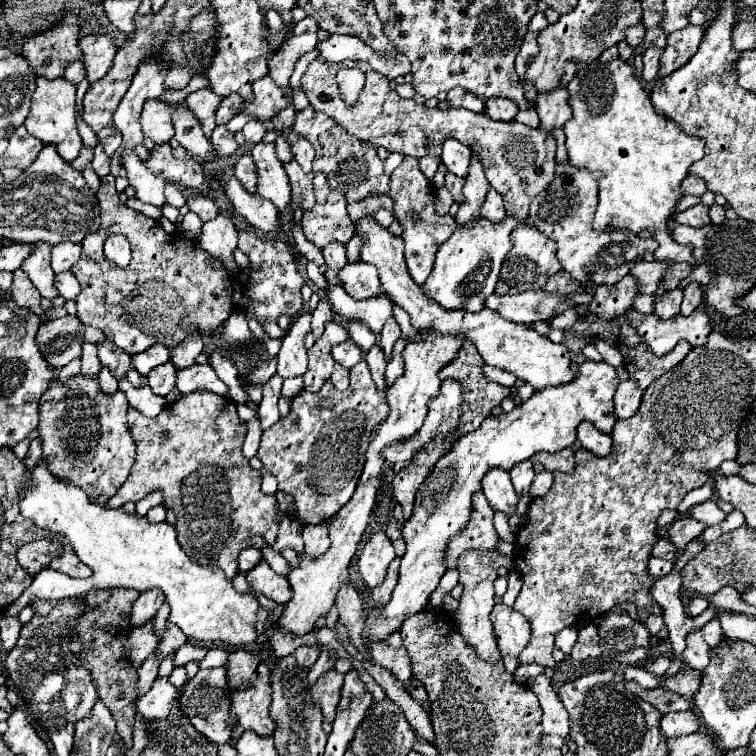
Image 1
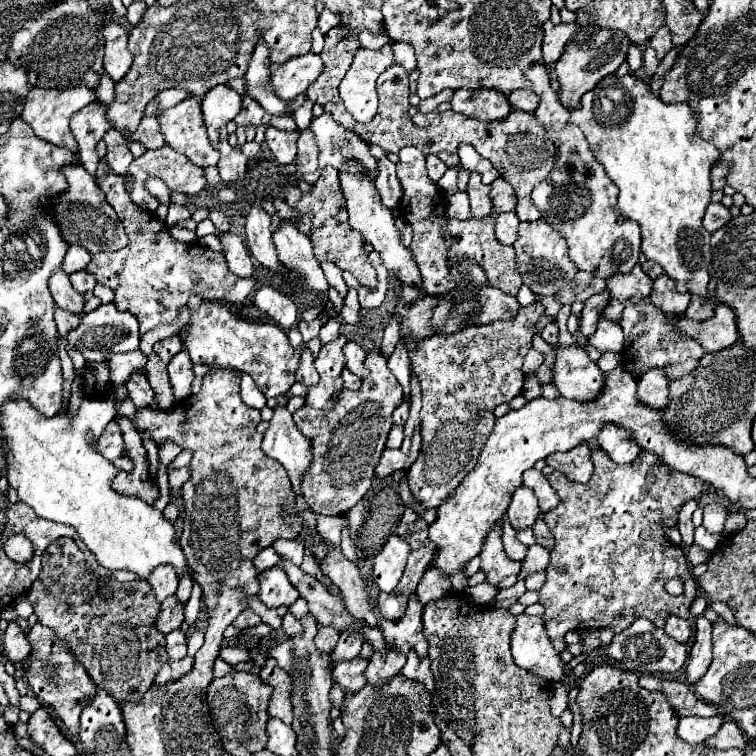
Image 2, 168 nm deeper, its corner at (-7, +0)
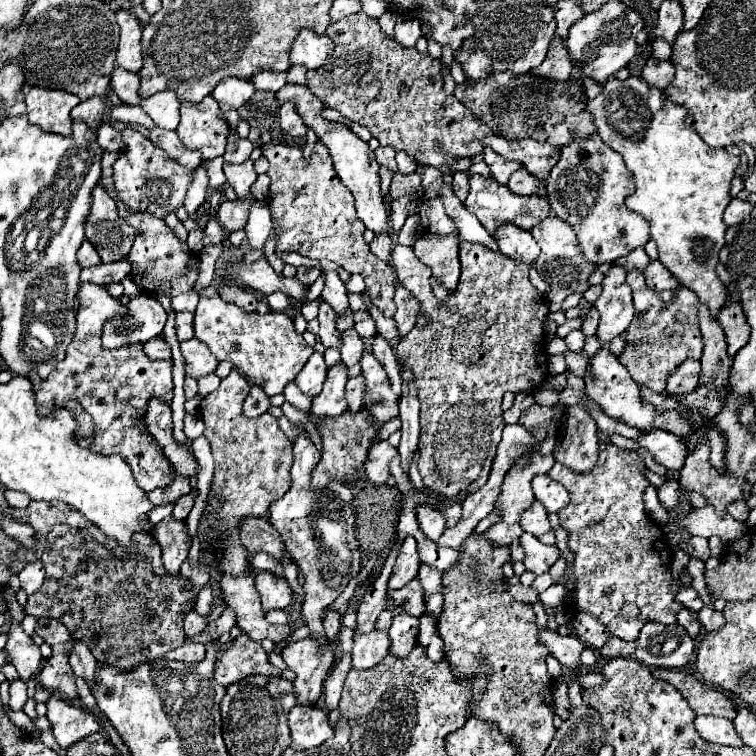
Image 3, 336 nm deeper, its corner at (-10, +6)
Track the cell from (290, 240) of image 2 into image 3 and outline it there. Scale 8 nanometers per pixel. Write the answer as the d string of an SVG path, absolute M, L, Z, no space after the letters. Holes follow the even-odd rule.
M328 271L326 273L326 287L322 291L324 301L338 313L344 315L346 311L350 311L348 305L348 289L346 285L340 281L340 277L336 275L336 271Z

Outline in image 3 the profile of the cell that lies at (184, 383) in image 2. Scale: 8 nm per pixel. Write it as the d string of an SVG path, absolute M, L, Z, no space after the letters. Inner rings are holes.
M192 337L188 341L182 341L180 349L182 349L184 361L186 361L186 375L190 375L194 379L200 379L204 375L214 373L216 367L218 367L218 363L220 363L210 353L208 345L202 343L202 341L196 341L196 337Z

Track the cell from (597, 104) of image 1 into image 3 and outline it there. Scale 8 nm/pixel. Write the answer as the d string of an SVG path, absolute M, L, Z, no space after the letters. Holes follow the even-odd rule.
M610 77L604 85L604 91L586 105L586 111L594 115L594 125L608 147L618 151L626 167L634 175L636 191L626 199L630 211L640 213L650 223L652 241L658 247L660 263L676 277L676 281L692 289L700 303L710 309L712 317L718 317L720 309L728 301L728 287L716 275L718 253L724 247L724 237L728 225L722 221L724 209L730 203L730 189L736 169L740 167L738 157L726 153L726 149L714 149L702 141L702 137L686 125L686 109L664 101L662 91L648 87L640 77L628 77L624 81Z

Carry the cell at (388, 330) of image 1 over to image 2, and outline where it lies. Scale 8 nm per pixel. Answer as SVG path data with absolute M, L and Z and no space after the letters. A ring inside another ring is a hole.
M403 341L395 347L391 359L389 359L389 369L397 377L397 381L403 387L403 393L409 395L409 379L411 379L411 359L407 353L407 347L403 347Z

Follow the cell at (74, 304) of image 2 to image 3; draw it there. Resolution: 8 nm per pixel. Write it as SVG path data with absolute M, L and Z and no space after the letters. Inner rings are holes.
M82 283L80 291L80 309L76 313L78 329L74 341L70 343L68 355L48 379L40 379L38 373L30 373L28 379L32 383L32 391L36 397L36 409L40 417L48 417L50 413L64 409L66 401L78 401L94 421L94 437L90 443L90 451L102 455L120 455L134 471L138 485L144 491L152 491L158 487L170 485L174 479L174 467L164 457L160 445L148 431L140 431L138 419L144 419L148 411L148 401L152 397L162 399L166 405L172 401L172 361L152 361L144 353L144 343L122 345L120 349L104 349L102 347L102 327L112 317L126 317L126 305L114 299L104 287Z

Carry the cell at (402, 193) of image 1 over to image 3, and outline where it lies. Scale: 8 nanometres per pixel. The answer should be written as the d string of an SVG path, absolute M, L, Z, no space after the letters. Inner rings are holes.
M426 231L416 241L414 253L424 265L432 269L432 275L438 285L444 285L448 291L456 289L460 277L456 235L434 235Z

